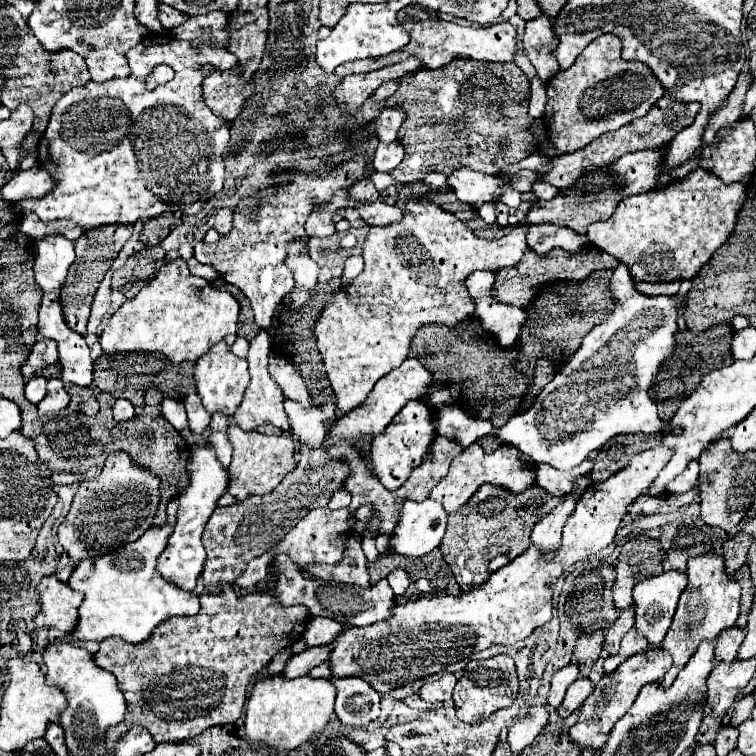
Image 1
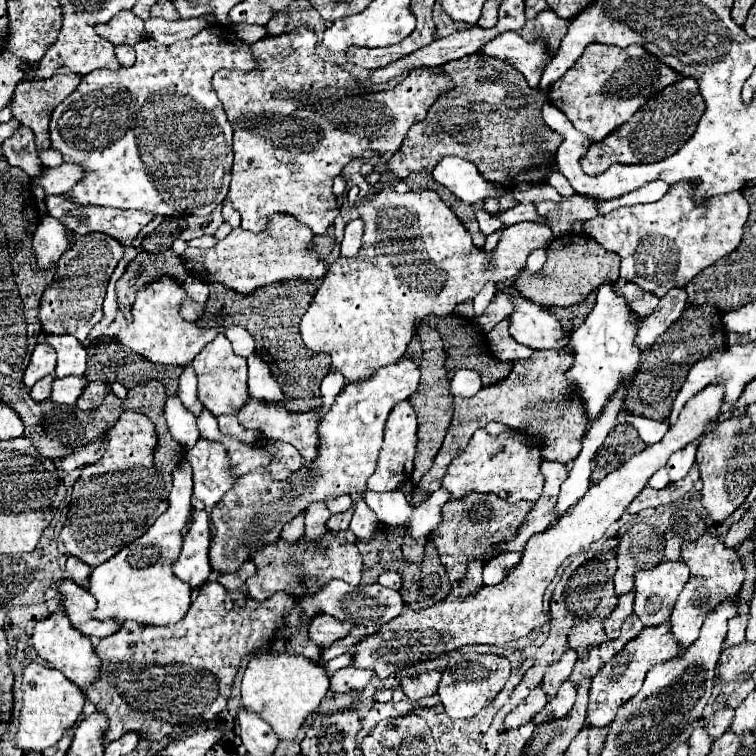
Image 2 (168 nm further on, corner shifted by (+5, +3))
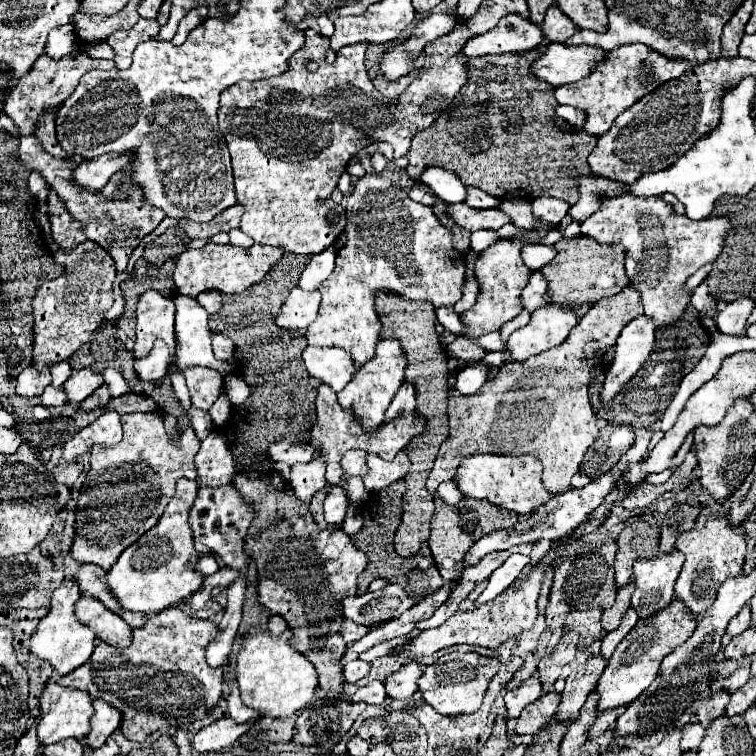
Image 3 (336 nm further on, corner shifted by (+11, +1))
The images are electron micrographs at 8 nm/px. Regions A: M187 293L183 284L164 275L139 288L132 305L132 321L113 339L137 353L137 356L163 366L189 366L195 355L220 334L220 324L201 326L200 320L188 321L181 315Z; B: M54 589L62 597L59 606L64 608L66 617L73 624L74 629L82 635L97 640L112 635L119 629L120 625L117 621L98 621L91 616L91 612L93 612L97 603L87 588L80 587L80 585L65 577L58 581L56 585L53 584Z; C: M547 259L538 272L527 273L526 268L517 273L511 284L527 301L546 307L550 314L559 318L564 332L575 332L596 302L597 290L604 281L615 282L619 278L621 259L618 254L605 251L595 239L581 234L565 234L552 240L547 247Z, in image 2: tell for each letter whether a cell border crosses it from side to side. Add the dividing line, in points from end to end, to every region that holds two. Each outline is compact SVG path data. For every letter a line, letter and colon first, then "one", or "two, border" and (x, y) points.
A: one
B: one
C: two, border (596, 290), (593, 289), (577, 303), (567, 306), (550, 305), (547, 308)

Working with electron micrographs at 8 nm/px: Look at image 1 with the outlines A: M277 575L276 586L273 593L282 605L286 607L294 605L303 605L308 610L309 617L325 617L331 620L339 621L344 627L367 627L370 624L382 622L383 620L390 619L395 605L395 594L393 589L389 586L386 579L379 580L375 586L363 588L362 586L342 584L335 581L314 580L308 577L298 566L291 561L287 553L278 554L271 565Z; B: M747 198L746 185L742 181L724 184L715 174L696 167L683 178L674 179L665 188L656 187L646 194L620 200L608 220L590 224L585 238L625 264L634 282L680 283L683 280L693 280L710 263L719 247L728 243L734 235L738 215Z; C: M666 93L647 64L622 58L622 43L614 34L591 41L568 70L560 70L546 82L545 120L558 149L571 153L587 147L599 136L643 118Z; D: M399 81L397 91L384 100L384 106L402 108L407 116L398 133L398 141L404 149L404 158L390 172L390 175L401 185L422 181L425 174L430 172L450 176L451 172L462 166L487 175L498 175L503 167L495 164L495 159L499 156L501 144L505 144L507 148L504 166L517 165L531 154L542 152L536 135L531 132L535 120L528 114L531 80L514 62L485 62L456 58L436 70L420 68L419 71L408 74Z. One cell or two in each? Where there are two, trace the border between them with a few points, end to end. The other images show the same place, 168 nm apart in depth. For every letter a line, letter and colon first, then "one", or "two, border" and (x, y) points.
A: one
B: one
C: one
D: one

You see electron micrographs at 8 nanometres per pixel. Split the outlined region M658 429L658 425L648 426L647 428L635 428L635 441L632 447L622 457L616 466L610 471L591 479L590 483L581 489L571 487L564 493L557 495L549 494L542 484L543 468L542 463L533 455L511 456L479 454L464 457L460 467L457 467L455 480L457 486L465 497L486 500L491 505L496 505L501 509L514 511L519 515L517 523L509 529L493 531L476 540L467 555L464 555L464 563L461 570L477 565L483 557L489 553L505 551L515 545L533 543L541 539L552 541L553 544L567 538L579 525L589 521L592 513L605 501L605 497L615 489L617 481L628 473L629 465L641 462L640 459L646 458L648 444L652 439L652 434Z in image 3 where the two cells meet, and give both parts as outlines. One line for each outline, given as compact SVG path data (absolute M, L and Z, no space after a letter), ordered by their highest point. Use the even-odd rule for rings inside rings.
M658 425L648 426L647 428L635 428L634 444L620 457L617 465L610 469L610 471L591 479L592 481L581 489L571 487L564 493L551 495L547 503L542 503L540 506L535 507L535 510L532 510L528 516L519 516L517 523L509 527L509 529L493 531L493 533L481 537L480 540L476 540L476 543L473 543L470 550L467 551L467 555L464 555L464 563L461 570L463 571L463 569L477 565L477 563L489 553L505 551L515 545L524 543L534 544L535 541L540 541L541 539L547 539L554 544L560 541L560 539L567 538L579 525L582 525L585 521L589 521L592 513L605 501L605 497L610 494L612 489L616 488L617 481L621 479L624 474L628 473L629 465L641 462L640 459L646 458L648 454L648 444L650 444L652 434L655 433L657 429Z
M479 454L464 457L460 467L457 467L455 480L465 497L486 500L491 505L501 509L514 511L519 516L528 516L535 507L547 503L551 498L548 490L542 484L542 463L533 455L511 456Z

